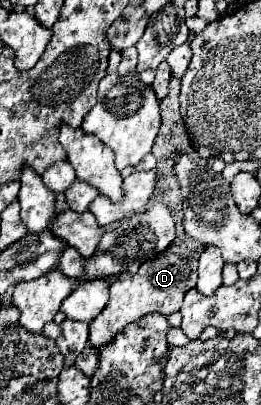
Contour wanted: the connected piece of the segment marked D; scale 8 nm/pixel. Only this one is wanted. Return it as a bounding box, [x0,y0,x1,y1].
[89,222,205,348]

